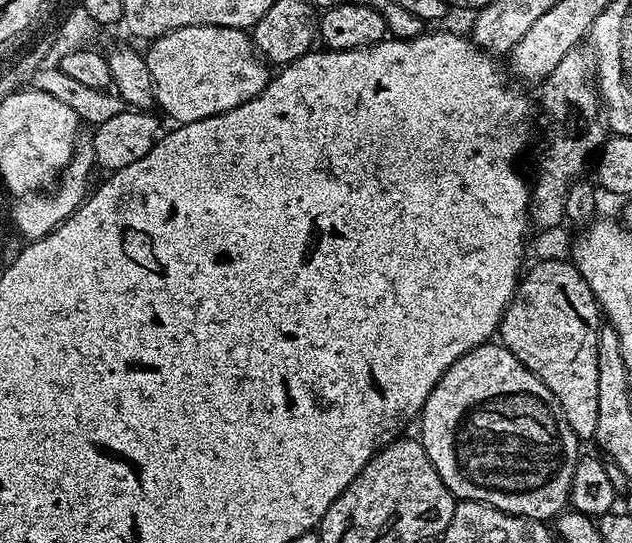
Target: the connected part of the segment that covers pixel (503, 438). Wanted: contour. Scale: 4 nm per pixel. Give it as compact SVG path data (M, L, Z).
M489 340L454 360L426 396L419 422L418 440L426 448L426 456L430 456L430 464L442 476L442 484L457 500L485 502L507 514L543 523L555 519L569 505L574 472L582 457L581 439L566 424L554 392L502 344Z

